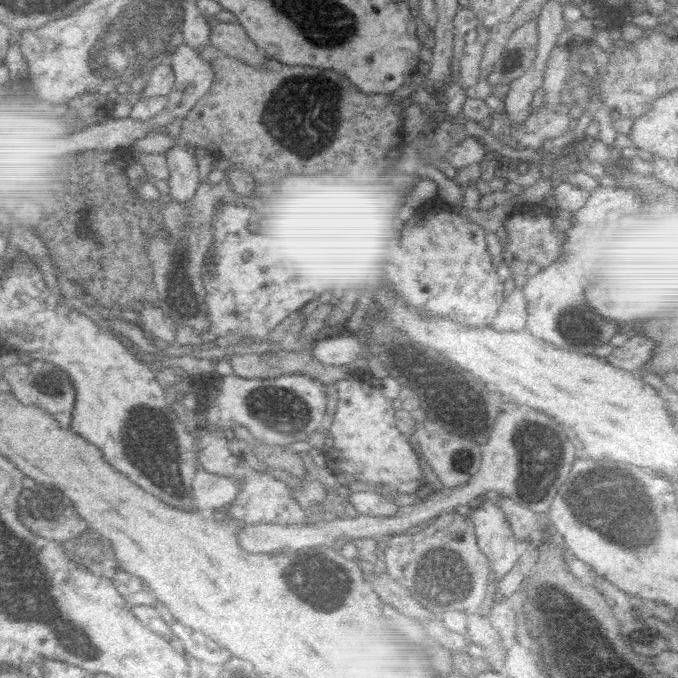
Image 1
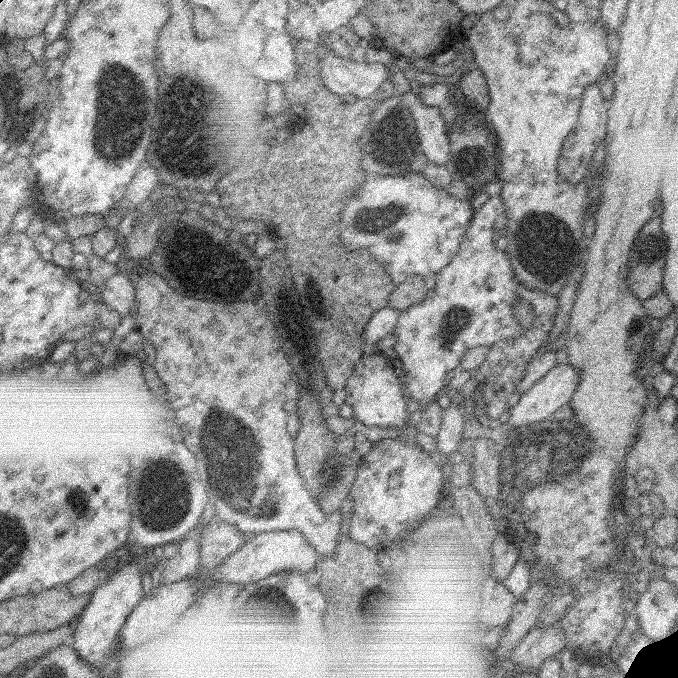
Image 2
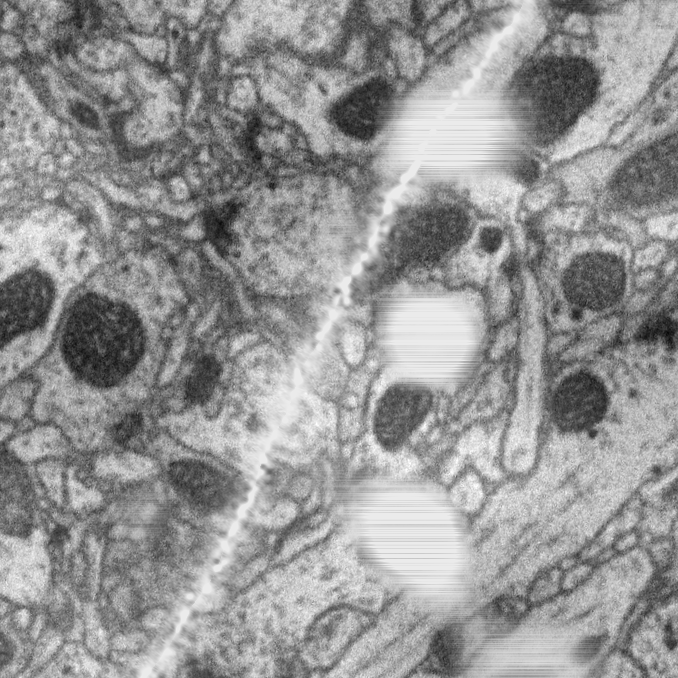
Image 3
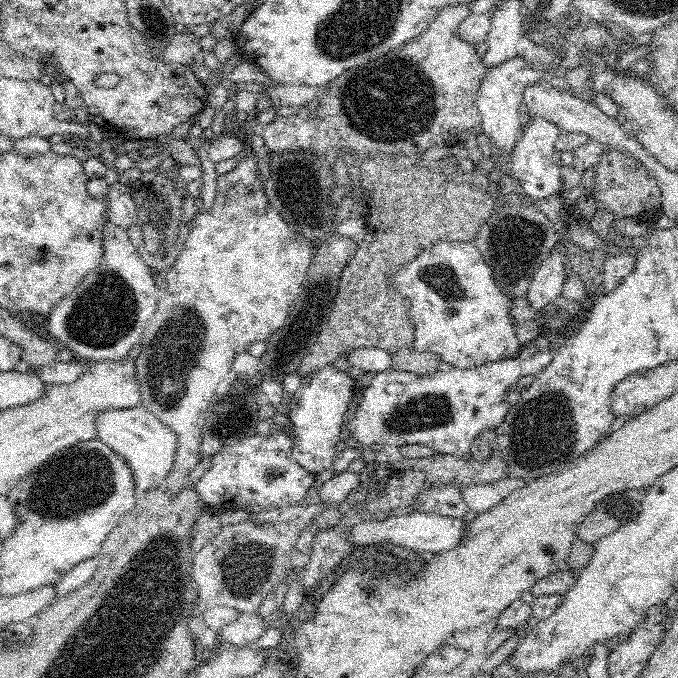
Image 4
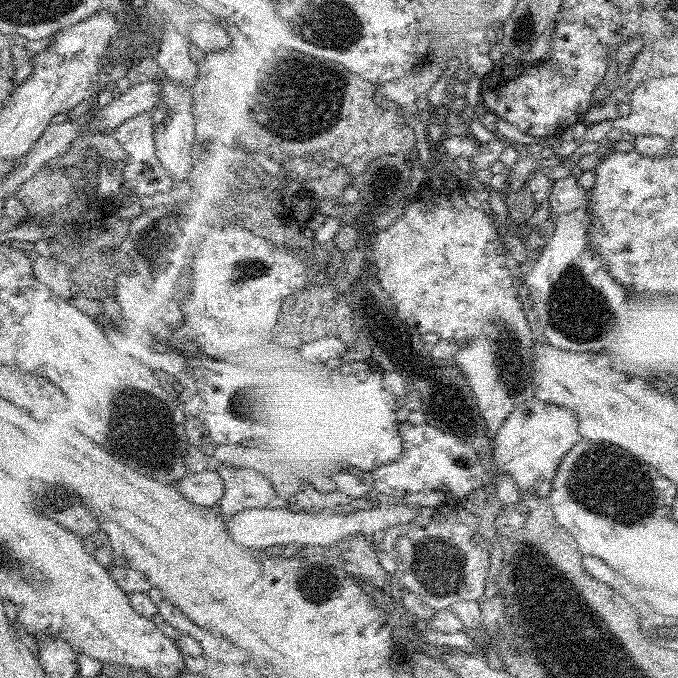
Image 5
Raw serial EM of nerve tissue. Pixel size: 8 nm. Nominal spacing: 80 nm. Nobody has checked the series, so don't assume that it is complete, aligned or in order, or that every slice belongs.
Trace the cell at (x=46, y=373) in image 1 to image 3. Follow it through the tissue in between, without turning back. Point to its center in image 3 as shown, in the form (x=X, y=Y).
(x=328, y=637)

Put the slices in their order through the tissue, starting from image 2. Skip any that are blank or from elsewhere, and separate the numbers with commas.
2, 4, 5, 3, 1

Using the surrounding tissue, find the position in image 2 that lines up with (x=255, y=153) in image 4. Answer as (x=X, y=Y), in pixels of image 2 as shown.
(x=145, y=275)

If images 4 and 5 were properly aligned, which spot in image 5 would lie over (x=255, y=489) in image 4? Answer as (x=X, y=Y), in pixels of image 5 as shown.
(x=425, y=483)

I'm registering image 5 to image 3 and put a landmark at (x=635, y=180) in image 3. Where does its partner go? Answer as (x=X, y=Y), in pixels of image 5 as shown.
(x=548, y=590)

